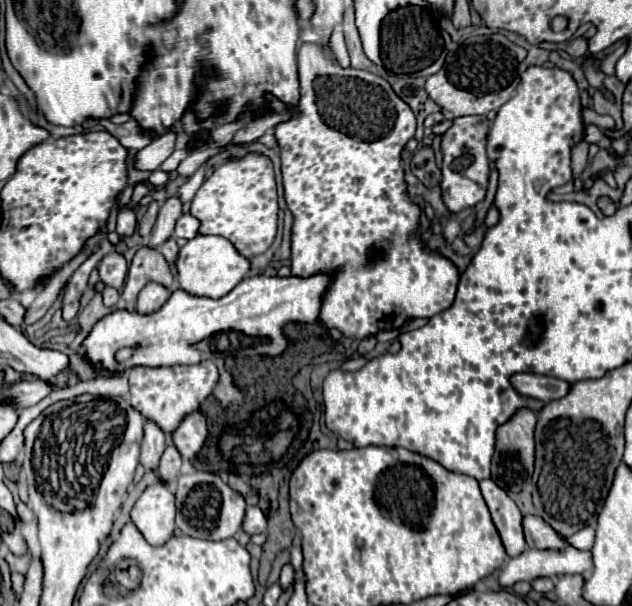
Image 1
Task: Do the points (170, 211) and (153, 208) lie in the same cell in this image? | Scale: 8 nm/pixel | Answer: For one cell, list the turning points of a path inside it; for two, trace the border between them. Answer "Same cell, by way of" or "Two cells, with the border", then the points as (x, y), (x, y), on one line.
Two cells, with the border (145, 240), (148, 239), (148, 237), (151, 235), (152, 229), (154, 228), (160, 210), (160, 205)

